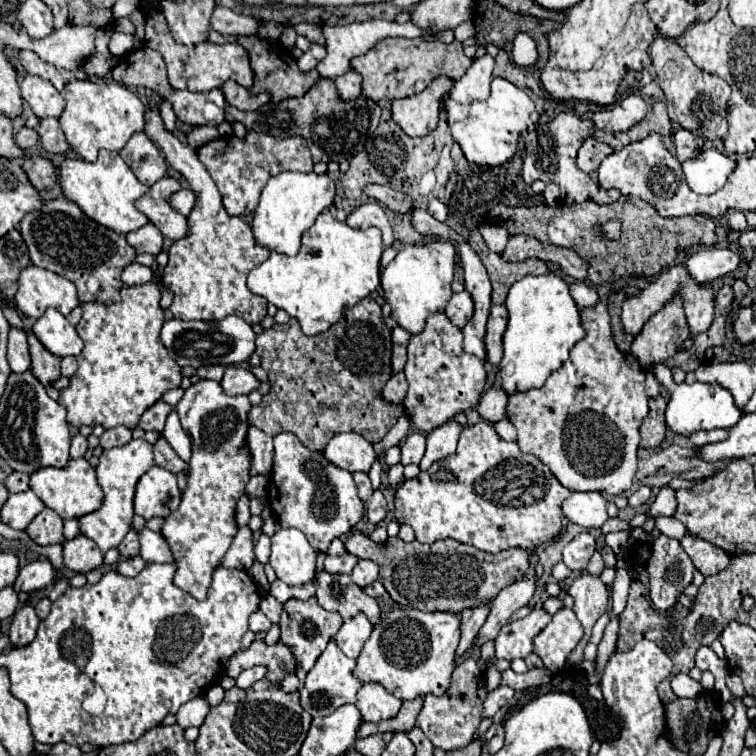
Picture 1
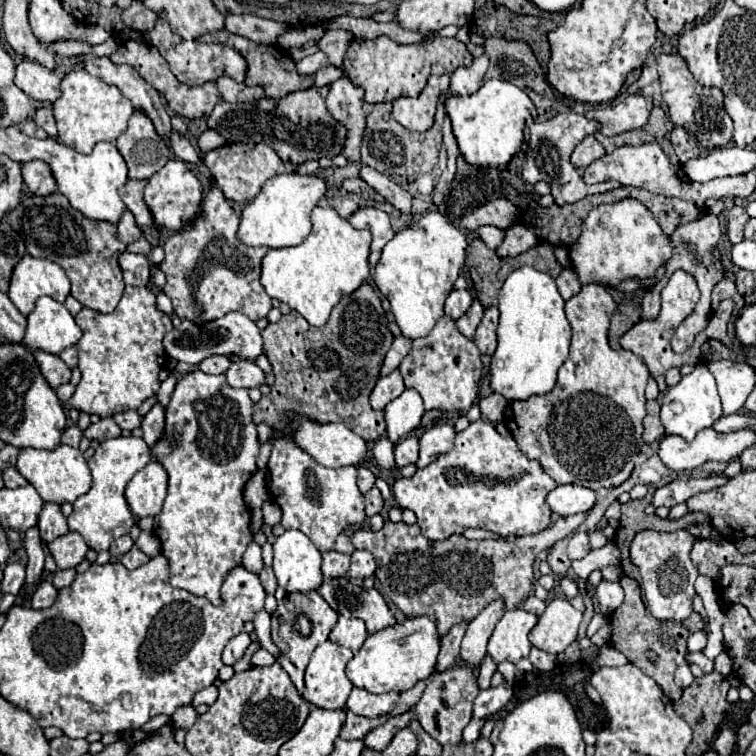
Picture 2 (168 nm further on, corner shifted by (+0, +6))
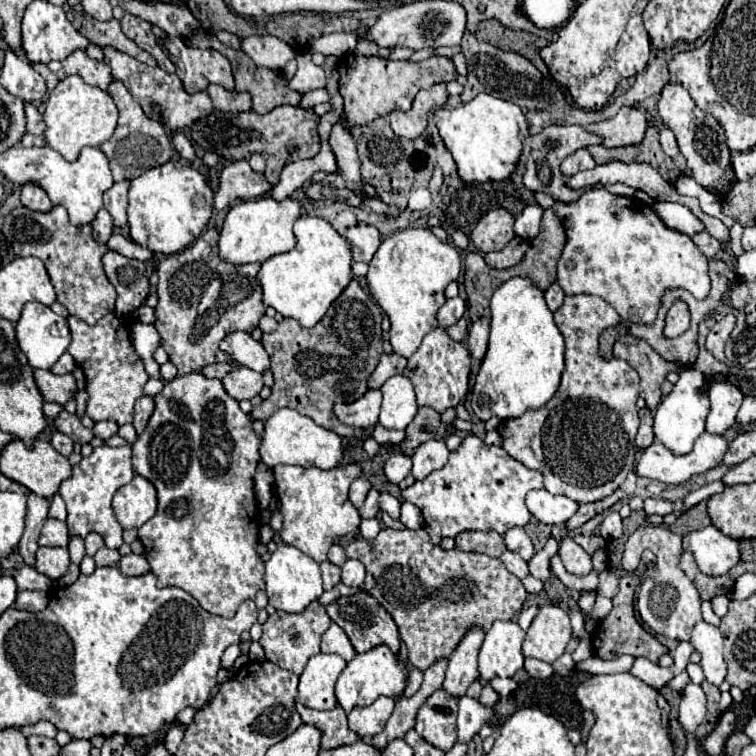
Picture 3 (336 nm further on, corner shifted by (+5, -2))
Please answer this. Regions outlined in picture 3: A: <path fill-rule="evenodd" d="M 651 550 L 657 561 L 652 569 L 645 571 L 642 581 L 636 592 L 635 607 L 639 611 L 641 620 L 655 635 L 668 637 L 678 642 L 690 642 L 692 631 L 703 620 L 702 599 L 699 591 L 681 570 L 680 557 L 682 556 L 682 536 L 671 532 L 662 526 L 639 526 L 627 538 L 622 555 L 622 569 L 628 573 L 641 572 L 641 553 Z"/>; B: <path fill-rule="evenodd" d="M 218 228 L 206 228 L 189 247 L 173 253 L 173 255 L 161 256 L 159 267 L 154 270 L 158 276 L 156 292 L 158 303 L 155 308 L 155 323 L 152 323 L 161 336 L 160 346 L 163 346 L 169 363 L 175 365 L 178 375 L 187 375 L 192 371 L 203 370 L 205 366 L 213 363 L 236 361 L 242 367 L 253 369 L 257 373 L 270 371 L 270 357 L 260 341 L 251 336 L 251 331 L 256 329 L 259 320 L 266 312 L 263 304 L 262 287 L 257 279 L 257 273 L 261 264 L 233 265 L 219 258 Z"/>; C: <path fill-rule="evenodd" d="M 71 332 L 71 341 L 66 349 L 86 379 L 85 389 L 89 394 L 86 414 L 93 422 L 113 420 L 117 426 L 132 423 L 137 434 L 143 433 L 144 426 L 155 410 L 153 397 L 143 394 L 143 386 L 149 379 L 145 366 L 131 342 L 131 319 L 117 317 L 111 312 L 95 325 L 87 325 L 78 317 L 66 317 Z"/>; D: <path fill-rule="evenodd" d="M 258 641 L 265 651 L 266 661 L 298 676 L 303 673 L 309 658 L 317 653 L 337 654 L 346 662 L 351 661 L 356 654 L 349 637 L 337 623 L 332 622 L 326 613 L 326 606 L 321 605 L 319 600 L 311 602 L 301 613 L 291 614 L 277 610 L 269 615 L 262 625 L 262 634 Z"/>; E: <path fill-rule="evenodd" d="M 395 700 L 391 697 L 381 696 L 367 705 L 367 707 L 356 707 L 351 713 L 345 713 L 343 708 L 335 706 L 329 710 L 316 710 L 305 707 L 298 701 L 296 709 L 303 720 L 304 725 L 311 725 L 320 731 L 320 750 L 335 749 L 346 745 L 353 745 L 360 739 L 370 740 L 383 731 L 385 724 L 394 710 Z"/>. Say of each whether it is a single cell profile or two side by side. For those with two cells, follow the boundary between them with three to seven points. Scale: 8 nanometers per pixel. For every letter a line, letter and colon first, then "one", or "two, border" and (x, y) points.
A: one
B: two, border (249, 333), (235, 330), (230, 332), (219, 343), (234, 360)
C: two, border (143, 395), (133, 405), (132, 422)
D: two, border (332, 622), (321, 635), (319, 641), (320, 651)
E: two, border (348, 713), (347, 725), (359, 737)

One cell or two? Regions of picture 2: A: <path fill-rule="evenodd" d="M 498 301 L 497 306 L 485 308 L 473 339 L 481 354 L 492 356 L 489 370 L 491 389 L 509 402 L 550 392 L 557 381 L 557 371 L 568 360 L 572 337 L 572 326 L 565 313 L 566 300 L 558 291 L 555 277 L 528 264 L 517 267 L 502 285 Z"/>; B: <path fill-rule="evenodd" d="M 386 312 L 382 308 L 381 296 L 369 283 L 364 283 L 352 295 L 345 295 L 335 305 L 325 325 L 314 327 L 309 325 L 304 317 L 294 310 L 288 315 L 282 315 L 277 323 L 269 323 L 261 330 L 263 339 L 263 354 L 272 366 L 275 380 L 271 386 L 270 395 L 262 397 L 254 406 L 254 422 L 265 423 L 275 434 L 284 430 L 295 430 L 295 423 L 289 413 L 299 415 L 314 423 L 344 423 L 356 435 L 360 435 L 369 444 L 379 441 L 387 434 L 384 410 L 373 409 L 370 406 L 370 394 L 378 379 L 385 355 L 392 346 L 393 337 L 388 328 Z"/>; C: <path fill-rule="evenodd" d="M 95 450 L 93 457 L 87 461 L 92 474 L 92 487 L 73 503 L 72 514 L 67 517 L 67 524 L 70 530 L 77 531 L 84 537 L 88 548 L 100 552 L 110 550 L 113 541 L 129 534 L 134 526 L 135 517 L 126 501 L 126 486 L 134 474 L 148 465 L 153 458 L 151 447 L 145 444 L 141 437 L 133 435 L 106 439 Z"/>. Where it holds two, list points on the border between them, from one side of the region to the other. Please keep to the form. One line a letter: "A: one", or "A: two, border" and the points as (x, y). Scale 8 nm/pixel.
A: two, border (497, 305), (499, 310), (496, 330), (497, 344), (492, 355)
B: one
C: one

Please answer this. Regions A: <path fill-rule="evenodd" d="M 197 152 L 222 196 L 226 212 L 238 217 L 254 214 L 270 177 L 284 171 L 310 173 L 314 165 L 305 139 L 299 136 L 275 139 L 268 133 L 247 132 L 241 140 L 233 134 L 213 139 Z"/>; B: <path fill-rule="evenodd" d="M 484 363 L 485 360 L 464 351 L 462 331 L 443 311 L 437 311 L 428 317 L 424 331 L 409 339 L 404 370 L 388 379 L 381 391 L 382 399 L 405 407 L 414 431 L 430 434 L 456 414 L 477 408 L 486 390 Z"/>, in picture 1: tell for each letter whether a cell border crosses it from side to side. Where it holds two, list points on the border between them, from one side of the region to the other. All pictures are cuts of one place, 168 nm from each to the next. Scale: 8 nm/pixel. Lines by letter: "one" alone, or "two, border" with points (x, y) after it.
A: one
B: two, border (403, 372), (402, 374), (407, 382), (407, 388), (402, 401), (403, 405)

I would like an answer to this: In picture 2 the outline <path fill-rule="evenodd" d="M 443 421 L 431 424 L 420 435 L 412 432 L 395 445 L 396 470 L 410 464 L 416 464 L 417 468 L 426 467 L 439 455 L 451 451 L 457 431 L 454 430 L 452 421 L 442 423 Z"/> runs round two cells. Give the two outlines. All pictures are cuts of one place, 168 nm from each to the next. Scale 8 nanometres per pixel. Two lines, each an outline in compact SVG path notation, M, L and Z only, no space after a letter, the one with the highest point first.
M437 421L419 435L419 457L416 460L416 467L423 468L435 461L439 455L451 451L455 442L457 431L454 430L453 423L442 423Z
M412 432L395 445L396 470L405 465L416 464L419 457L419 433Z

